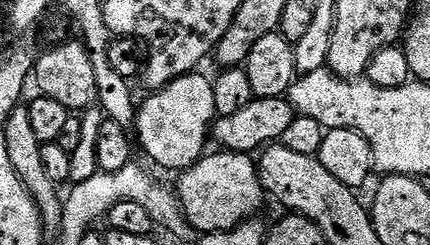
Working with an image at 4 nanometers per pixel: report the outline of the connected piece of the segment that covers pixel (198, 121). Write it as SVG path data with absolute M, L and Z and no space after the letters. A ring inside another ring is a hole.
M190 74L180 76L175 82L171 82L166 88L146 95L146 100L140 101L137 110L137 122L135 125L135 140L141 148L158 164L161 168L170 168L174 174L191 167L197 163L202 156L206 155L207 148L205 143L210 143L211 129L218 119L215 110L215 90L213 80L210 77L201 76L202 74Z

